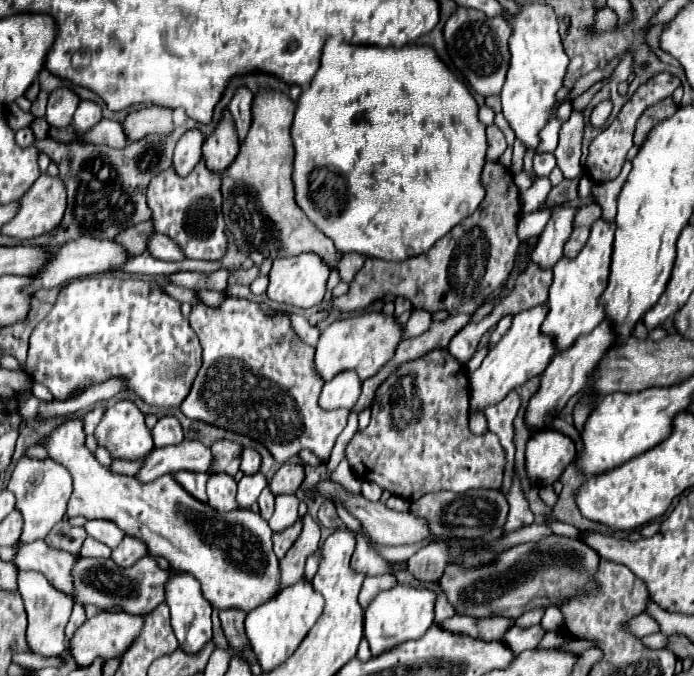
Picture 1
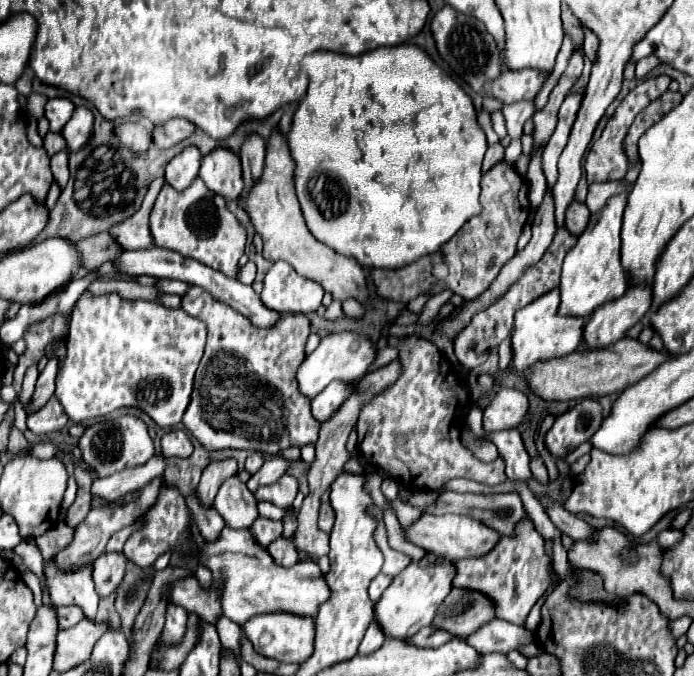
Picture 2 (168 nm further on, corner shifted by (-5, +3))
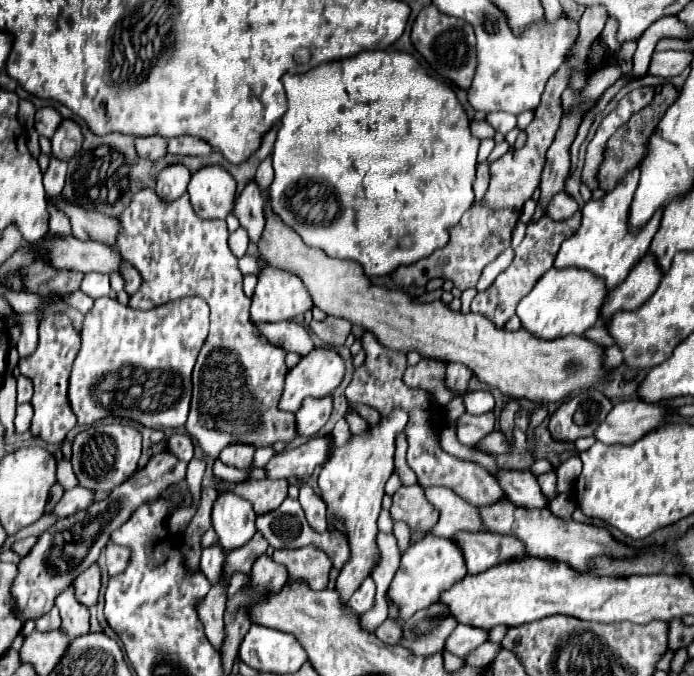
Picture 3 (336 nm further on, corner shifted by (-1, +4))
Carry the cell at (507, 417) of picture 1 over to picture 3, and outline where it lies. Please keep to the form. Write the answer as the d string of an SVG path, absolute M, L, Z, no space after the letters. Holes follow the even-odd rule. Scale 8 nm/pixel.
M485 412L481 416L463 414L457 420L457 436L459 436L459 442L465 444L465 446L475 444L477 440L481 440L483 436L487 436L493 430L495 420L497 420L495 412Z

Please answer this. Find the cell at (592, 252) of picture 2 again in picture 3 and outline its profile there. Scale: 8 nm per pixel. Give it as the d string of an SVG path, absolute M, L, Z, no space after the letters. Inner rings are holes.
M633 170L631 174L627 174L615 190L607 192L601 200L589 200L583 208L581 208L581 226L579 230L567 238L561 244L561 250L555 258L555 268L583 268L589 270L591 274L595 274L597 278L601 278L605 282L607 290L613 290L615 286L619 286L627 274L631 272L631 268L649 252L649 244L653 234L659 228L659 220L661 220L661 212L657 212L651 222L647 222L647 226L643 226L641 232L631 234L627 230L627 216L629 216L629 204L633 200L635 188L639 182L639 170Z

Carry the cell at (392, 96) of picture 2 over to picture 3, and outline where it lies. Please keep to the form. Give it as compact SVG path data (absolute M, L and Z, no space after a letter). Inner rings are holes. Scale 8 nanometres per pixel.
M391 48L323 62L305 74L287 72L283 74L283 86L289 98L289 110L281 118L281 128L275 140L275 150L273 150L275 180L271 184L271 198L275 214L279 214L283 222L287 222L287 226L297 230L297 234L303 238L307 246L321 248L331 258L355 260L363 266L367 276L385 276L391 274L401 264L409 266L421 258L427 258L427 254L431 254L437 248L443 248L449 242L449 228L455 226L475 202L473 180L475 180L477 150L481 140L473 138L469 130L469 118L461 102L457 100L453 88L447 82L429 76L413 54Z

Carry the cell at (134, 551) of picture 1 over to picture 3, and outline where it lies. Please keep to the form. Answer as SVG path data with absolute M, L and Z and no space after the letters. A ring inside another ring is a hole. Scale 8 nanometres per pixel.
M99 564L89 566L83 574L79 574L79 578L75 578L73 584L75 584L75 596L79 596L79 602L83 602L85 606L97 604L99 590L101 590L101 568L99 568Z

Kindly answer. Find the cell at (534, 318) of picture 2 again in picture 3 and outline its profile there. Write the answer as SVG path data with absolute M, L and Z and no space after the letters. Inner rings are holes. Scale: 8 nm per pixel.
M551 268L541 276L541 280L535 284L535 288L519 302L517 316L521 320L521 326L529 330L535 338L559 338L577 334L581 336L585 330L589 330L599 320L599 306L605 298L605 286L603 280L595 278L587 270L577 268Z

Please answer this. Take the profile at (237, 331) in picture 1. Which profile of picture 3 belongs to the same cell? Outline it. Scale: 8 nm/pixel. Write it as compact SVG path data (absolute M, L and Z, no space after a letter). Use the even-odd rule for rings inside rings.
M153 188L139 190L139 194L135 194L127 210L123 210L119 220L121 220L121 234L117 242L119 252L143 276L141 290L135 292L129 302L133 308L149 310L159 304L187 296L203 298L211 308L211 334L207 336L193 368L193 398L185 422L187 432L199 442L203 454L219 458L221 450L231 444L251 444L255 448L265 448L275 442L291 442L293 438L297 438L295 414L279 408L279 400L283 394L283 380L289 372L285 364L287 352L267 342L267 338L263 338L259 330L255 330L255 324L249 320L251 298L243 294L243 274L237 268L239 258L231 252L227 244L229 230L225 220L199 218L191 206L189 194L183 194L173 202L165 202L157 196Z

